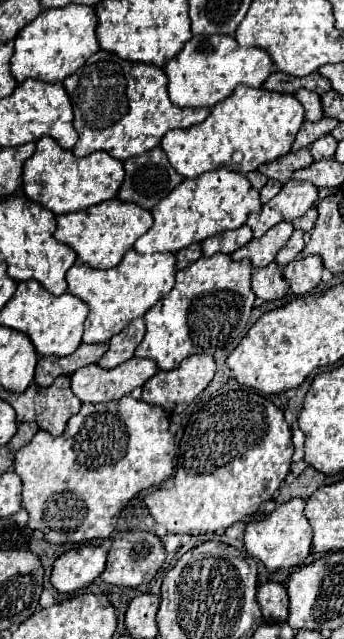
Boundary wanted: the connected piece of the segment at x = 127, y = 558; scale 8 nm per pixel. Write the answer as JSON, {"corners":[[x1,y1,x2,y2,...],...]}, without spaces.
{"corners":[[119,532,113,538,113,546,109,550,107,568,101,574,101,580,107,584,115,584,121,588,139,588,141,584,151,582,157,570,165,562,165,548,161,540,151,532]]}

